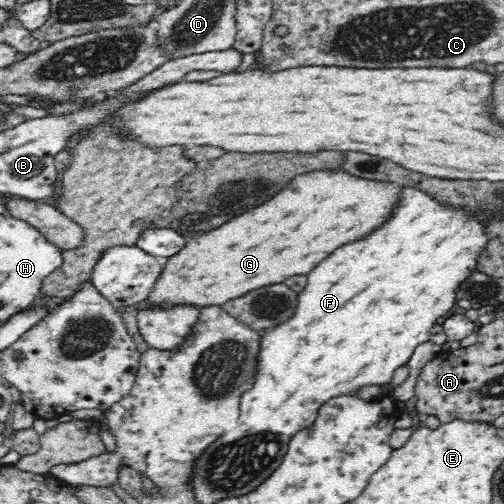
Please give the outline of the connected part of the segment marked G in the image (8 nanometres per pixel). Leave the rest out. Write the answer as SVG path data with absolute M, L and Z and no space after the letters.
M310 172L310 174L302 174L302 176L294 178L294 182L290 182L290 186L286 190L278 192L272 200L267 199L265 203L262 203L262 206L253 207L250 209L250 212L246 211L230 219L230 222L222 223L222 226L206 234L192 238L183 250L180 250L180 252L167 259L163 259L163 270L154 287L150 290L150 294L148 294L148 304L151 306L148 310L172 310L185 308L186 306L202 310L210 308L210 306L222 306L228 301L233 301L235 298L244 297L246 293L252 293L253 290L265 289L266 286L285 283L286 278L290 278L290 276L308 274L324 258L328 258L330 254L333 254L338 246L342 246L346 242L352 242L354 238L362 238L363 235L370 234L370 230L374 230L376 226L380 226L386 220L386 216L390 215L391 207L395 204L394 198L398 198L398 190L399 186L398 188L392 188L392 184L374 182L374 180L360 180L360 178L354 178L354 176L346 174L346 172Z

